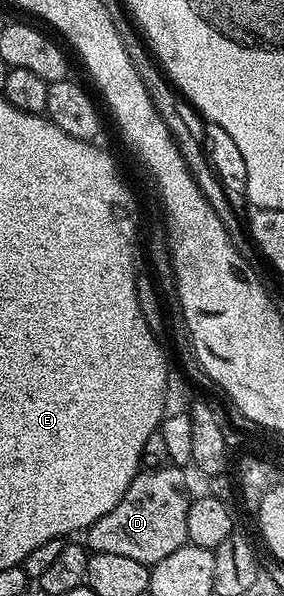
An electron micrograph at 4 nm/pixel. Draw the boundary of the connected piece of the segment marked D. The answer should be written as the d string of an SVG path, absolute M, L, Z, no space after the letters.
M160 468L144 469L136 474L125 496L117 500L117 508L105 512L101 520L87 527L85 545L88 551L114 552L117 556L129 556L152 567L165 560L169 552L177 552L177 548L188 545L189 493L183 483L183 473L179 468Z

